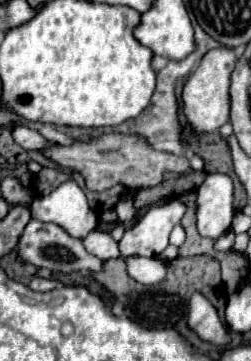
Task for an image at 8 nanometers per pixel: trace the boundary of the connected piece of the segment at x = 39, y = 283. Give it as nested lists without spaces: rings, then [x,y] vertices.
[[[31,278],[29,286],[37,292],[49,292],[49,290],[57,288],[57,282],[55,280],[45,280],[45,278]]]

